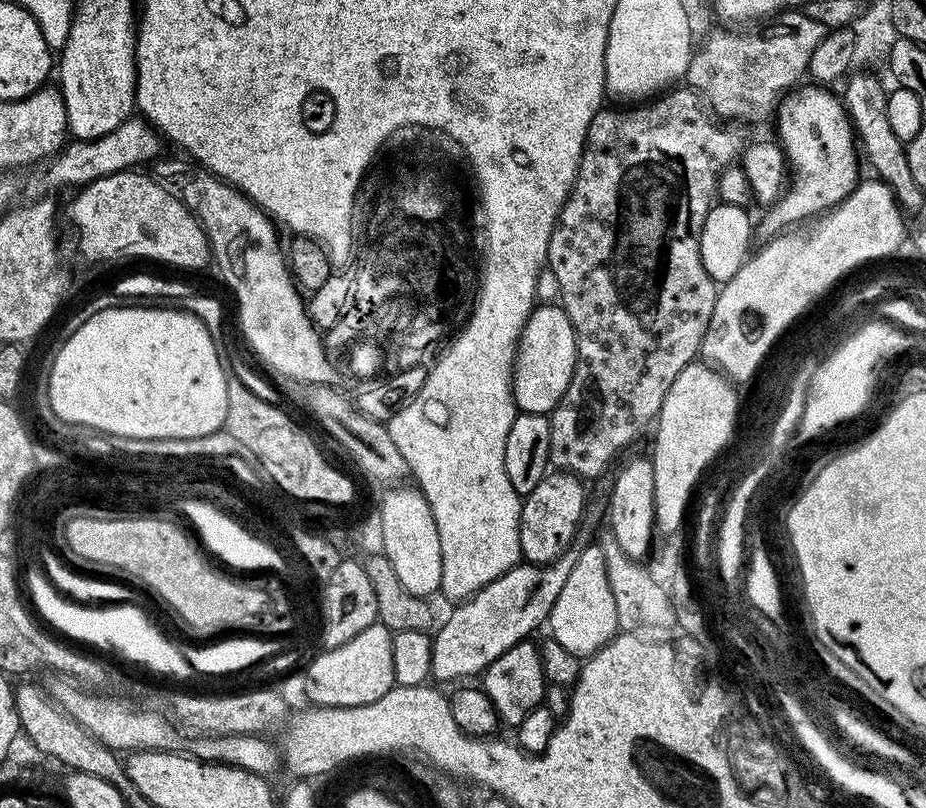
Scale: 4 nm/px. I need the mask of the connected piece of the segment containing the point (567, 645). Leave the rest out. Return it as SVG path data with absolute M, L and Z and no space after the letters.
M592 542L589 548L581 547L579 554L578 562L574 562L574 570L570 570L570 578L566 586L562 586L562 594L558 594L558 602L554 602L554 610L548 615L546 624L552 627L550 636L562 647L573 652L577 658L587 658L617 635L618 612L615 610L614 596L607 577L606 558L603 557L599 543Z

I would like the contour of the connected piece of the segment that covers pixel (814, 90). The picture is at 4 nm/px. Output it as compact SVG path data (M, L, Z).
M824 86L804 87L797 87L787 93L778 105L778 116L780 112L778 143L784 150L784 159L790 169L790 183L780 199L765 211L768 213L764 216L764 228L768 234L783 233L789 226L811 221L840 204L856 188L862 176L859 166L856 165L858 139L843 99L837 93L835 96L832 90Z

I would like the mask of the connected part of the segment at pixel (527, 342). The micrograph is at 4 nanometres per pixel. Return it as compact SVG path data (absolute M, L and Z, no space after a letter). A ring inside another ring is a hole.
M559 303L542 304L533 307L524 323L520 343L516 345L516 365L512 368L512 397L520 412L551 413L562 394L566 394L566 386L570 386L576 369L576 335L570 318Z

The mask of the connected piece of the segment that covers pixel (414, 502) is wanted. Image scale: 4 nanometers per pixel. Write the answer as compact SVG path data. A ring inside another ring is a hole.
M392 486L380 500L378 515L382 522L385 542L383 555L394 566L394 574L410 594L432 598L440 592L442 582L442 546L438 542L438 526L428 505L428 499L419 487Z

